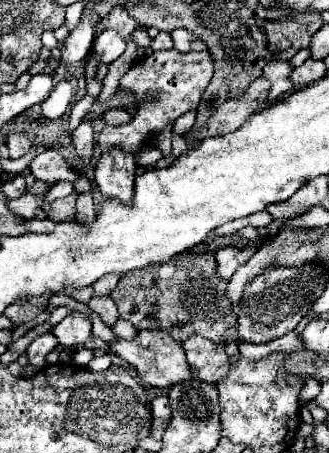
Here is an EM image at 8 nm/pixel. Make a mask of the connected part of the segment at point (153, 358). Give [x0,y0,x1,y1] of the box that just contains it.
[109,330,193,388]

